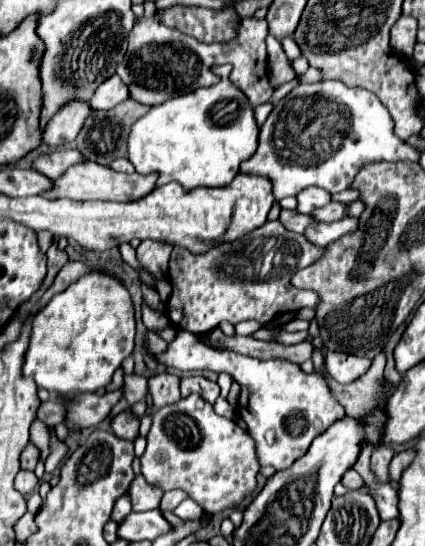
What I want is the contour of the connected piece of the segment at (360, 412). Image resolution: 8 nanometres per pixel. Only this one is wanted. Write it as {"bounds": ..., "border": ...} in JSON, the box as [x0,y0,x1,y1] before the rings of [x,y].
{"bounds":[327,353,396,421],"border":[[[381,353],[373,359],[371,369],[349,385],[341,385],[341,383],[327,379],[327,385],[331,387],[331,391],[339,399],[339,403],[345,407],[349,417],[355,417],[361,421],[371,417],[373,411],[379,409],[381,401],[385,401],[395,391],[396,385],[387,387],[383,383],[384,367],[385,355]]]}

